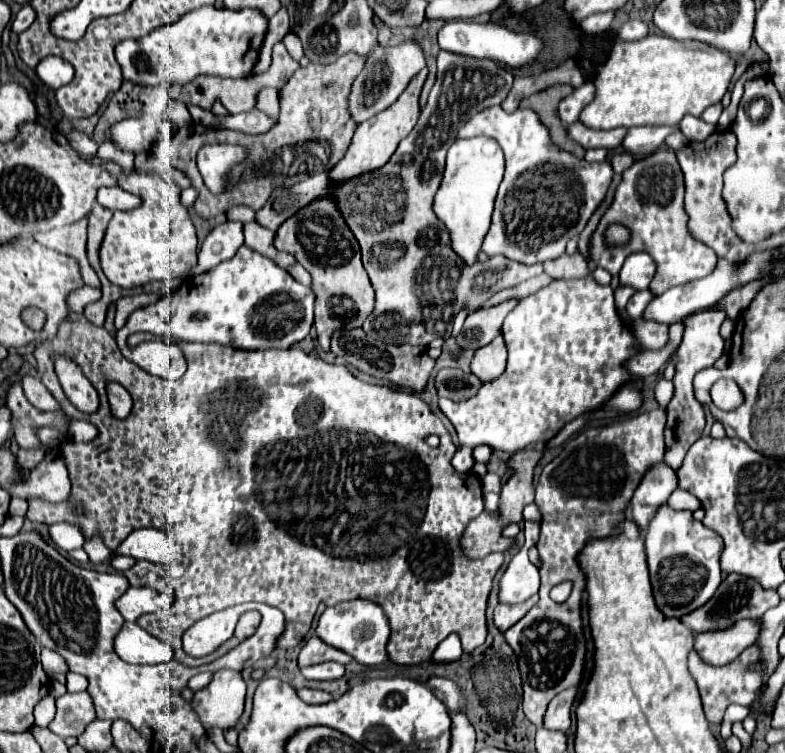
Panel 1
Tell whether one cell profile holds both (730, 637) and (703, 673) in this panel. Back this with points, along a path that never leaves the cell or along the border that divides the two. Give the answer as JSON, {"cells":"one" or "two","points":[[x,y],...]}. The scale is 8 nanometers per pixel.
{"cells":"two","points":[[694,649],[696,649],[706,663],[713,666],[724,666],[737,659],[737,656],[740,656],[749,646],[757,645]]}

